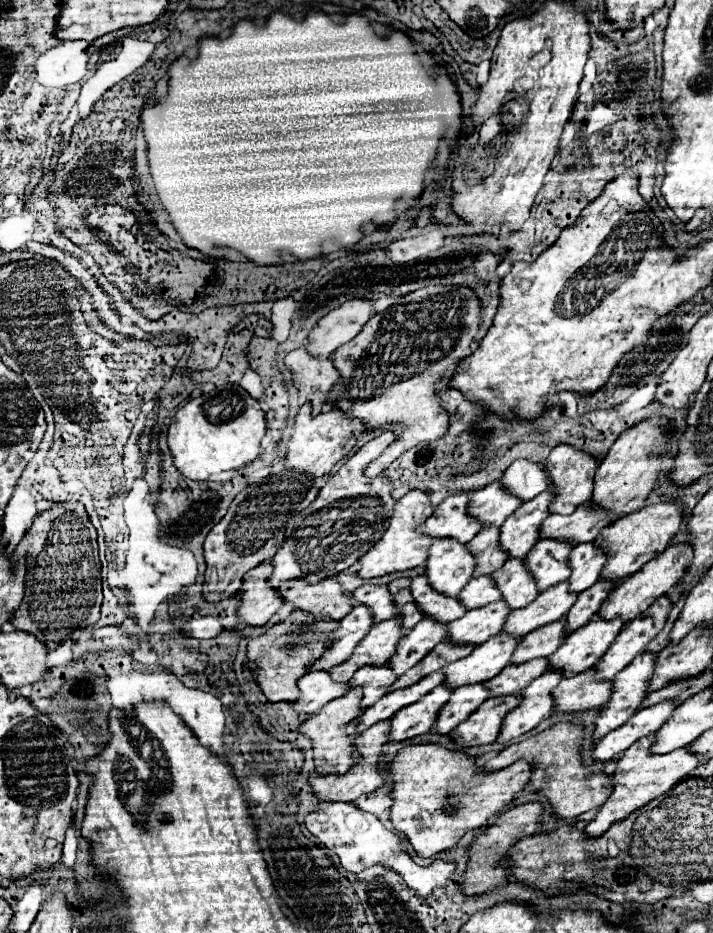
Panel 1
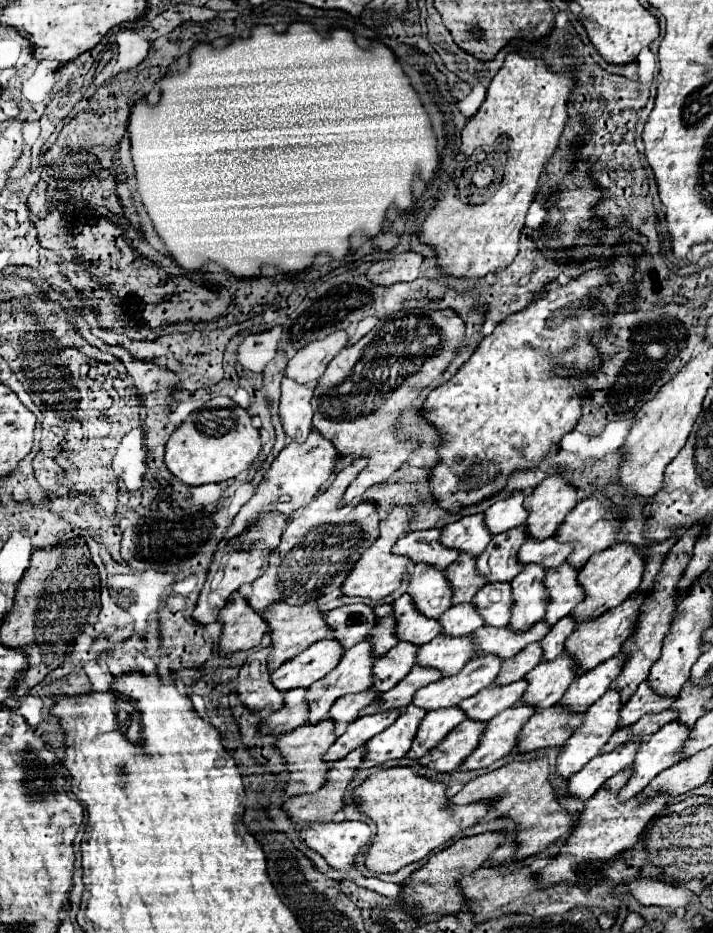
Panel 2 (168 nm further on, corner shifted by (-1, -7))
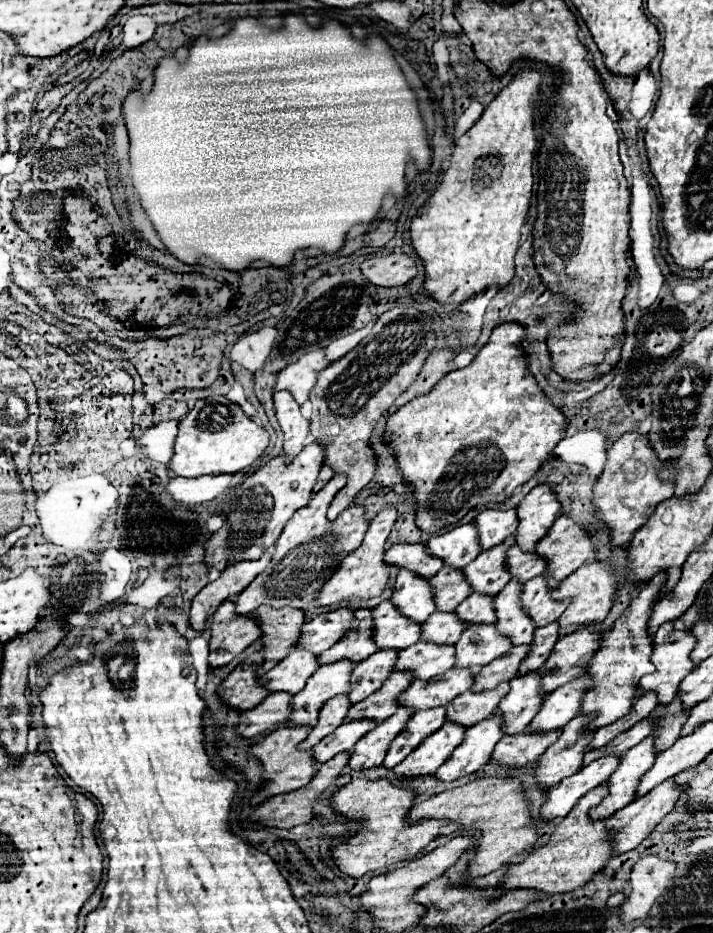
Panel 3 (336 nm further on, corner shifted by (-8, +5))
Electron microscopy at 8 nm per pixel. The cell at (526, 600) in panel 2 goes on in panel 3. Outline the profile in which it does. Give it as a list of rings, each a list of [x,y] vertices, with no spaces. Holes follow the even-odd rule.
[[[512,577],[510,583],[496,595],[496,627],[512,639],[514,645],[532,643],[534,639],[534,619],[524,611],[520,595],[524,593],[524,583],[518,577]]]

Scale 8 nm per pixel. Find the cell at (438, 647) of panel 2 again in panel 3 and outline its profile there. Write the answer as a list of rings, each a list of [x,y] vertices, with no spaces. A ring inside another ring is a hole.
[[[420,641],[412,647],[400,651],[396,669],[410,669],[416,673],[416,679],[430,679],[452,669],[456,663],[456,647]]]

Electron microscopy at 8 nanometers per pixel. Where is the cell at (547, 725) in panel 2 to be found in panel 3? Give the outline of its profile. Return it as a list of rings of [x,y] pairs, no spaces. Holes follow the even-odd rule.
[[[560,729],[554,731],[522,731],[516,735],[504,735],[500,743],[496,745],[496,751],[492,753],[492,759],[510,765],[510,767],[522,767],[530,761],[538,761],[540,755],[556,743],[560,737]]]

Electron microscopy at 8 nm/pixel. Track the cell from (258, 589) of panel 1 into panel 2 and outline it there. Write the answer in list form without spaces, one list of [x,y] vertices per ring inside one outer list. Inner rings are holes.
[[[233,595],[233,603],[229,597],[229,603],[221,609],[219,621],[223,623],[223,631],[213,651],[221,657],[257,647],[267,631],[267,623],[263,623],[261,615],[255,613],[241,595]]]

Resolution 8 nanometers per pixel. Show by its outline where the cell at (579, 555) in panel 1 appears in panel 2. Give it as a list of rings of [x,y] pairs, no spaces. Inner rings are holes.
[[[569,563],[549,569],[545,573],[545,589],[549,591],[549,607],[545,611],[545,623],[555,625],[561,617],[567,617],[575,605],[585,599],[583,587],[577,583],[577,573]]]

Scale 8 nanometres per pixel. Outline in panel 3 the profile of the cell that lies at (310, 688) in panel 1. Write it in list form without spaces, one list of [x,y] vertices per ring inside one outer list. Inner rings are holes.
[[[276,691],[276,693],[270,693],[270,697],[266,697],[254,709],[242,711],[238,733],[248,739],[254,739],[254,737],[260,739],[270,729],[280,727],[292,715],[292,697],[294,695],[286,691]]]

